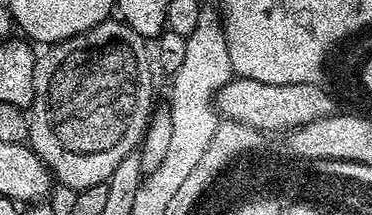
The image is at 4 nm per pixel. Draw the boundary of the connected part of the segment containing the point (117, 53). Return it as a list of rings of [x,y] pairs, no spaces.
[[[107,19],[100,22],[96,27],[78,33],[72,39],[51,45],[42,53],[37,54],[34,63],[34,101],[28,106],[28,120],[30,123],[30,140],[28,144],[34,150],[35,155],[46,164],[46,168],[50,170],[51,178],[57,184],[59,181],[64,188],[74,189],[73,191],[104,185],[109,181],[112,171],[116,171],[116,167],[120,167],[120,159],[124,159],[129,153],[133,153],[139,148],[146,125],[150,121],[151,112],[156,105],[156,102],[154,102],[154,77],[150,74],[152,53],[151,50],[150,53],[146,50],[146,45],[148,45],[147,38],[136,35],[136,31],[132,31],[132,27],[128,27],[125,21]]]

